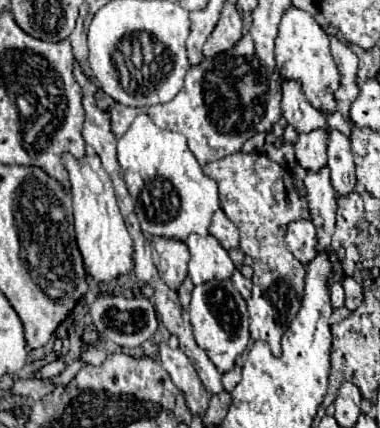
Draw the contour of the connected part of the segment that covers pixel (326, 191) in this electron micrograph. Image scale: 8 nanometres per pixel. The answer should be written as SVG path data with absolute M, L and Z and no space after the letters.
M329 168L309 170L305 176L305 190L309 200L309 210L313 216L313 224L317 228L317 250L331 252L331 236L335 230L335 212L337 212L337 190L331 184Z

